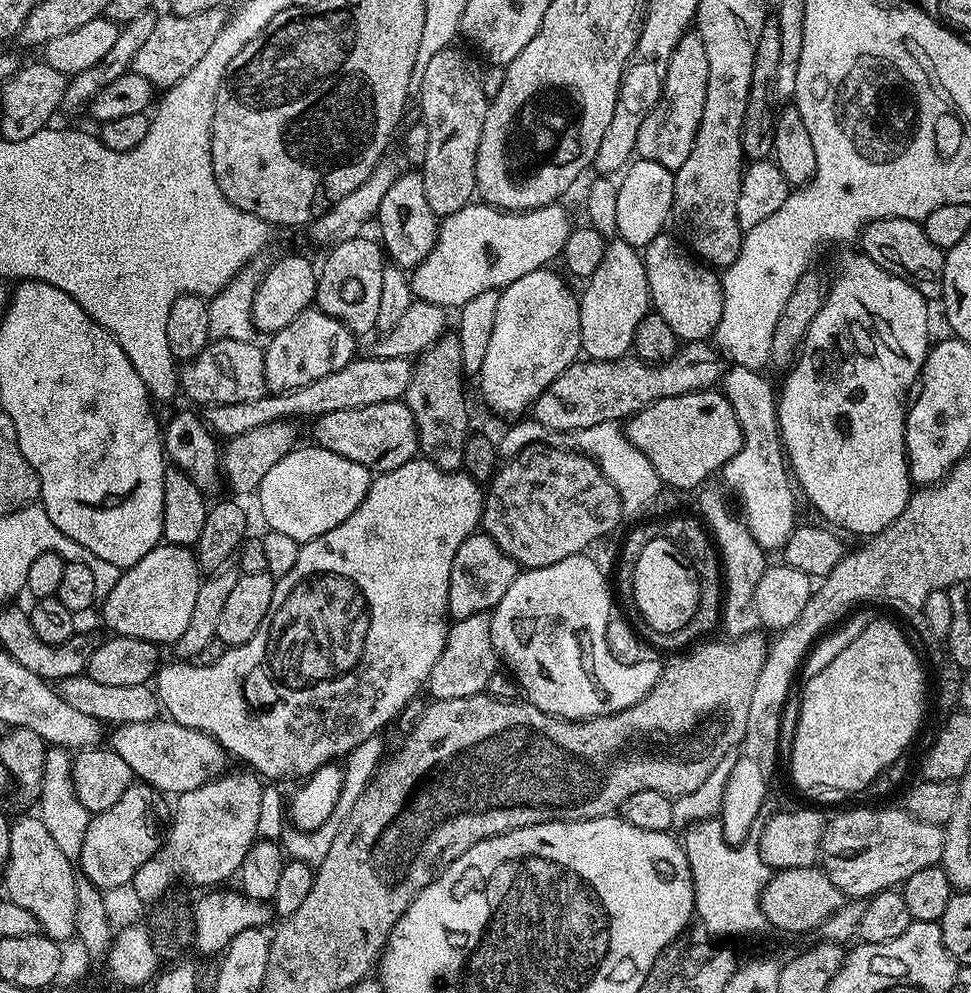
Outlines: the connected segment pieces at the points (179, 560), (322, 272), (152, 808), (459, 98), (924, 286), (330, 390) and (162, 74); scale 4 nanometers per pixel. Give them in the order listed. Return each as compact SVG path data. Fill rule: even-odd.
M161 542L154 550L150 550L150 554L146 554L146 558L142 558L142 562L123 569L116 578L116 585L109 590L104 600L104 624L109 628L107 631L118 636L142 638L157 646L175 645L176 640L182 638L186 631L200 589L202 573L195 551L182 544Z
M361 234L352 240L341 240L321 263L316 277L315 307L322 309L335 320L343 322L353 334L373 331L378 318L378 301L382 295L382 270L386 253L375 239L367 240Z
M134 782L126 794L122 794L122 798L110 806L110 810L102 810L91 817L86 838L83 839L78 868L96 888L105 890L131 885L134 874L138 874L141 866L160 851L162 829L170 812L169 801L167 804L164 800L167 800L165 793L159 792L157 788Z
M449 46L438 51L427 63L418 97L422 123L430 130L422 175L426 186L426 202L438 218L462 210L477 195L476 163L478 142L482 138L482 122L486 118L489 97L482 90L482 68L462 49Z
M897 216L872 220L860 232L858 248L863 255L878 262L878 266L882 266L887 272L914 284L918 294L922 294L925 300L935 302L943 297L946 252L945 249L934 246L930 238L926 238L923 223Z
M371 354L362 356L346 362L342 370L334 370L334 374L326 374L326 378L318 378L306 386L298 386L288 392L269 391L262 398L254 398L254 402L207 405L203 409L202 419L217 437L231 438L238 434L246 434L258 426L266 426L266 422L295 421L296 416L315 418L334 414L334 410L365 408L374 406L374 402L399 400L406 394L414 367L411 359L378 358Z
M224 8L202 10L202 14L189 16L161 15L150 33L150 38L146 38L142 50L138 50L131 71L142 74L142 78L150 78L150 82L156 85L157 89L172 88L179 80L186 78L186 74L190 74L194 66L198 66L198 61L206 54L206 50L210 50L214 38L222 34L225 19Z

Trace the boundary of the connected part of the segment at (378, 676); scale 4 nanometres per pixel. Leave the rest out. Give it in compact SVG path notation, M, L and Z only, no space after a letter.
M423 458L406 462L406 466L398 466L398 470L379 473L373 479L366 498L362 498L358 510L354 510L346 522L300 546L298 562L294 562L290 574L276 580L274 598L270 598L270 610L266 610L266 618L262 618L262 626L258 626L258 634L254 634L250 642L224 650L213 664L164 662L157 667L154 691L160 700L161 709L174 722L213 736L231 757L238 756L245 760L248 763L245 765L251 771L268 782L303 781L322 766L347 757L348 753L362 746L366 738L383 733L383 728L395 716L399 717L413 703L412 699L422 692L430 678L430 670L434 670L434 662L438 662L438 654L442 654L442 646L446 646L450 627L450 570L454 566L454 554L458 554L458 546L462 546L462 542L466 542L466 538L470 538L480 528L484 493L485 489L464 470L444 472L437 464L431 464Z

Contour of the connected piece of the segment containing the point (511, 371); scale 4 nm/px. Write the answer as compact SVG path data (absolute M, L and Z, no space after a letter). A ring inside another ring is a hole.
M539 268L530 274L522 274L518 282L503 289L498 298L498 314L494 314L494 331L490 334L490 347L486 350L486 358L482 362L482 370L478 377L480 392L484 400L496 412L508 418L516 418L527 413L536 399L566 370L575 364L581 355L580 346L580 297L567 284L563 275L552 272L548 268Z

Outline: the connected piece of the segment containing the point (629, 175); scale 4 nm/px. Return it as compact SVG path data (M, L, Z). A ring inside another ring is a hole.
M639 158L623 169L618 180L618 218L615 231L619 239L643 250L656 235L663 233L672 215L675 175L666 166Z

